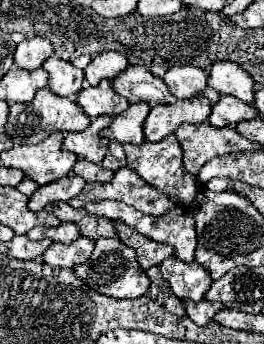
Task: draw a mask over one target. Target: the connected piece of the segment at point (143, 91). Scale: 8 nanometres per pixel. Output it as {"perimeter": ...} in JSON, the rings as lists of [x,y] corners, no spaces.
{"perimeter":[[[128,66],[112,80],[112,88],[128,102],[148,102],[150,106],[158,106],[176,100],[164,80],[154,76],[146,66]]]}

